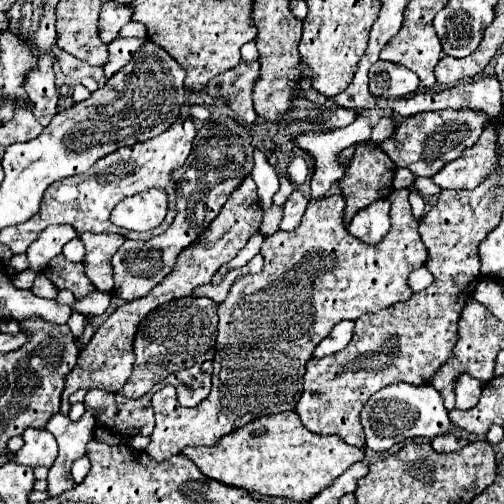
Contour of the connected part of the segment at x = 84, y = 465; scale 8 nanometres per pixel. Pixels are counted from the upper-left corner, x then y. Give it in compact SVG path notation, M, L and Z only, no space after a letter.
M86 456L80 458L80 460L76 460L76 462L72 464L72 478L74 478L76 484L80 484L80 482L86 478L88 472L90 472L90 460L88 460Z

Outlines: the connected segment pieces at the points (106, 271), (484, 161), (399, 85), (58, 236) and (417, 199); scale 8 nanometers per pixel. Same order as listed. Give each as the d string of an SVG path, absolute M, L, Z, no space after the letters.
M82 232L78 238L86 246L84 258L86 276L92 280L96 290L110 294L114 286L110 260L126 238L122 234L92 234L92 232Z
M486 126L476 144L466 148L458 160L446 164L432 180L440 188L476 188L496 164L496 132L494 126Z
M378 60L370 68L370 92L384 98L404 98L418 88L418 76L406 66Z
M50 226L50 228L46 228L38 236L38 242L34 242L26 252L30 268L34 272L42 272L46 262L50 262L54 256L58 256L62 252L62 246L76 236L78 236L78 232L74 232L74 228L70 228L70 226Z
M416 190L410 192L410 206L412 206L414 220L420 220L424 216L424 198Z

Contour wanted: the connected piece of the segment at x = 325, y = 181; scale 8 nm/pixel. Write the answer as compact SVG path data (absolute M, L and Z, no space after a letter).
M358 116L346 128L338 128L330 132L304 132L296 136L296 144L306 152L310 152L316 160L316 170L310 180L314 200L322 200L322 196L328 194L332 182L342 178L344 168L338 162L340 150L344 150L346 146L358 140L366 140L370 132L372 128L368 124L368 118Z

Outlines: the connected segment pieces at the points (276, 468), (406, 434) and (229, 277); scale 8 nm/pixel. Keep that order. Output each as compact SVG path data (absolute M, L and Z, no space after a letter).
M296 410L262 416L222 436L222 440L210 448L184 448L182 454L206 476L222 484L242 486L248 492L284 496L290 500L314 498L354 462L364 460L364 450L346 444L340 436L318 436L304 428Z
M394 382L380 392L376 392L366 406L362 408L360 422L366 432L366 448L376 452L386 452L394 444L402 440L414 440L414 438L436 438L450 432L450 418L448 410L442 404L442 394L432 388L432 384L426 386L410 386L404 382Z
M234 268L234 270L230 270L226 274L226 278L218 286L206 286L206 288L202 286L202 288L196 288L194 290L194 296L206 296L206 298L214 300L216 304L220 304L226 298L226 294L228 294L230 286L234 284L234 280L238 280L238 276L244 276L244 274L246 274L244 268Z

